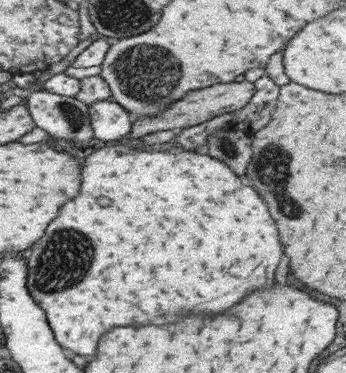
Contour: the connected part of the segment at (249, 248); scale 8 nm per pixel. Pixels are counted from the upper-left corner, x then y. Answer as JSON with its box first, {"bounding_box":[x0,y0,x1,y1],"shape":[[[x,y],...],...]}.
{"bounding_box":[26,143,282,355],"shape":[[[122,143],[121,145],[95,147],[83,154],[83,167],[80,179],[80,193],[74,201],[62,205],[60,215],[48,223],[46,233],[32,245],[26,258],[26,289],[30,298],[44,311],[47,324],[58,342],[69,354],[92,355],[96,353],[96,343],[100,335],[110,331],[112,327],[126,327],[126,325],[166,325],[178,323],[184,315],[202,315],[210,317],[216,313],[228,311],[232,305],[242,301],[254,289],[270,289],[274,285],[274,269],[280,261],[282,247],[278,243],[276,225],[268,215],[264,201],[260,201],[258,193],[248,189],[240,183],[240,179],[216,159],[204,154],[190,151],[140,151],[136,144]]]}

